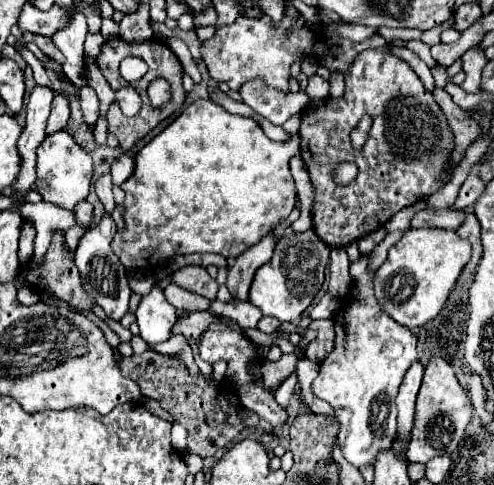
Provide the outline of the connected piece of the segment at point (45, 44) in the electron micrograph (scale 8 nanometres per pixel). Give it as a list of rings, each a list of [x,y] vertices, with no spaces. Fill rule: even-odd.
[[[25,34],[25,36],[17,42],[17,46],[25,46],[25,42],[35,42],[49,58],[55,58],[57,62],[63,62],[63,54],[59,52],[59,48],[53,44],[51,38],[47,38],[47,36],[35,36],[35,34]]]

